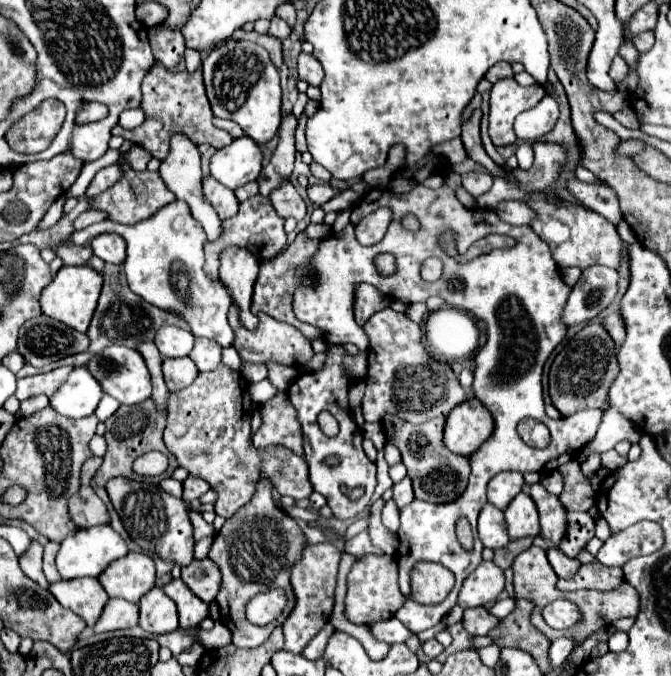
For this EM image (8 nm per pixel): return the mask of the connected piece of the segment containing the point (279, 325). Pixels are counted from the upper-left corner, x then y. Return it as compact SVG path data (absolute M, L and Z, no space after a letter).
M235 306L229 308L229 324L231 328L235 330L235 350L239 352L239 356L245 360L245 362L279 362L283 366L295 366L295 364L305 364L311 356L313 356L313 350L311 350L311 342L299 332L295 330L293 326L285 324L285 322L279 322L263 312L259 312L259 326L255 332L249 332L245 330L243 326L239 326L239 318L237 318L239 310Z

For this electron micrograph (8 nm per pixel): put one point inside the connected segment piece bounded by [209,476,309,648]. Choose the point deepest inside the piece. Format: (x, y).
(255, 549)

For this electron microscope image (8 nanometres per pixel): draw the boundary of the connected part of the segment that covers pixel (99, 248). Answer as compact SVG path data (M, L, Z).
M99 234L91 240L91 250L103 262L121 264L125 260L125 240L119 234Z

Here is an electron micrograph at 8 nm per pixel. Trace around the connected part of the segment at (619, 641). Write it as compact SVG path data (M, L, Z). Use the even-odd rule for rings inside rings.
M615 632L611 638L609 638L609 650L611 652L621 652L627 648L627 634L625 632Z

